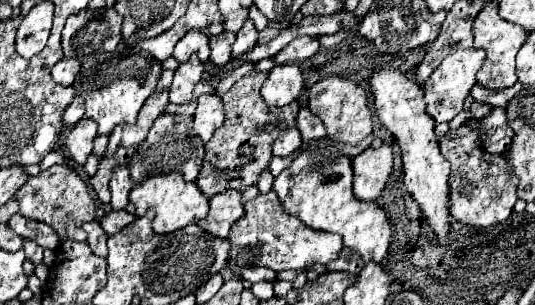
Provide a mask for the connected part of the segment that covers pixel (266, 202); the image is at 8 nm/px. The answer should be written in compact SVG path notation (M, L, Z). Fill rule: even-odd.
M270 190L268 194L258 194L250 202L246 202L246 214L232 224L228 242L228 264L236 264L240 268L268 266L274 272L298 270L316 262L326 264L330 260L336 260L342 250L342 236L312 230L302 224L298 216L292 216L282 208L282 202L274 190Z

